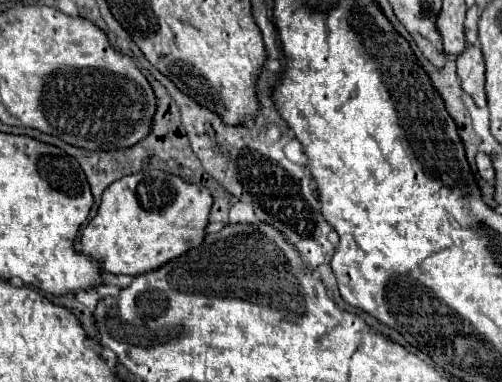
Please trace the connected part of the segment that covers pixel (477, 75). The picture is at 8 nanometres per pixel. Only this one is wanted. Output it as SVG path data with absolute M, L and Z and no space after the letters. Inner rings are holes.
M468 47L458 59L458 77L462 81L464 93L468 93L478 107L486 107L486 91L484 91L484 59L482 51L476 47Z

